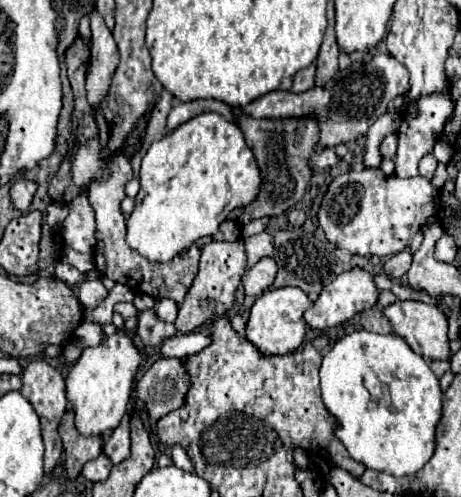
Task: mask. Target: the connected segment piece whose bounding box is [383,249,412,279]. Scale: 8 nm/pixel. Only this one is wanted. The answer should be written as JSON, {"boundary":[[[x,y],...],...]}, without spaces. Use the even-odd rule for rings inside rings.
{"boundary":[[[408,249],[392,255],[384,265],[383,271],[390,276],[391,279],[397,277],[397,269],[406,269],[412,263],[412,253]]]}

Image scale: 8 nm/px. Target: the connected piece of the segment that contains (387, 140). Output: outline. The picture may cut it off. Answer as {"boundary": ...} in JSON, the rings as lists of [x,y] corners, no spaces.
{"boundary":[[[390,133],[380,143],[380,155],[384,159],[394,159],[396,157],[396,147],[398,147],[398,137],[394,133]]]}

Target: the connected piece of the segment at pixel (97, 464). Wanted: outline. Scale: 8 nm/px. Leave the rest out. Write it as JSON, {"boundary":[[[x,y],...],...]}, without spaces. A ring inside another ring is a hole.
{"boundary":[[[100,453],[94,461],[88,461],[82,469],[82,475],[88,479],[88,481],[104,481],[108,479],[110,475],[110,469],[112,469],[112,461],[108,461],[108,457],[104,453]]]}

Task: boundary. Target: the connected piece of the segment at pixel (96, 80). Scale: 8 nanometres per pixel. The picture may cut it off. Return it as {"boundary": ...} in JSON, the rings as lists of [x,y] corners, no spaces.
{"boundary":[[[92,9],[90,21],[92,21],[92,57],[86,77],[86,93],[88,93],[88,103],[96,107],[108,91],[110,77],[118,65],[118,53],[114,37],[96,9]]]}

